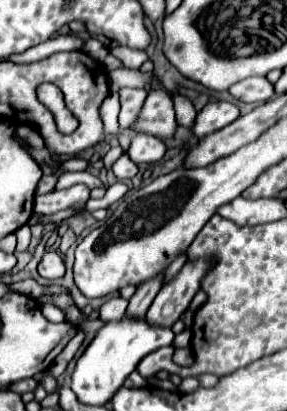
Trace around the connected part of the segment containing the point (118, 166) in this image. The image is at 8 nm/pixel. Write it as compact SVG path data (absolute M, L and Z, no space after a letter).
M123 152L123 156L113 164L111 170L115 172L115 176L117 176L119 180L127 180L127 178L133 178L133 176L137 174L137 164L133 164L133 162L129 160L129 156Z

